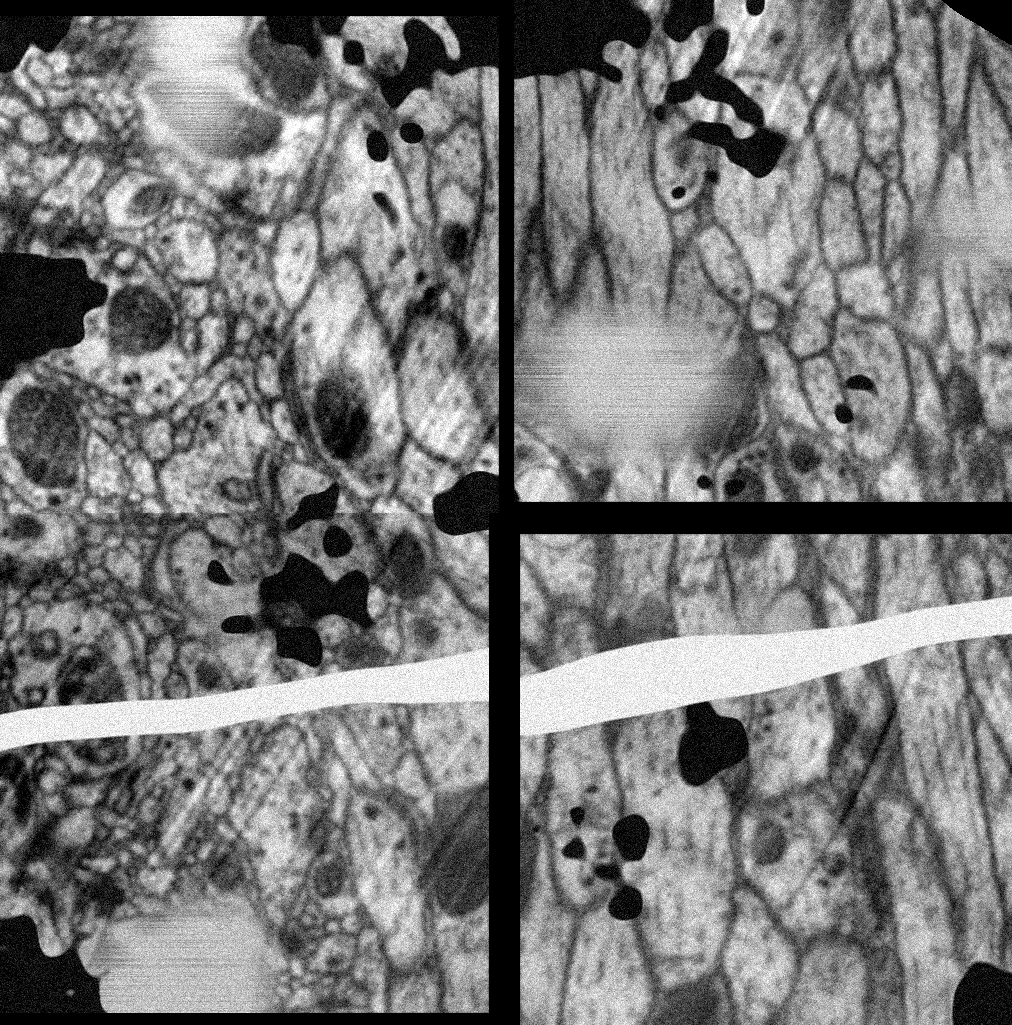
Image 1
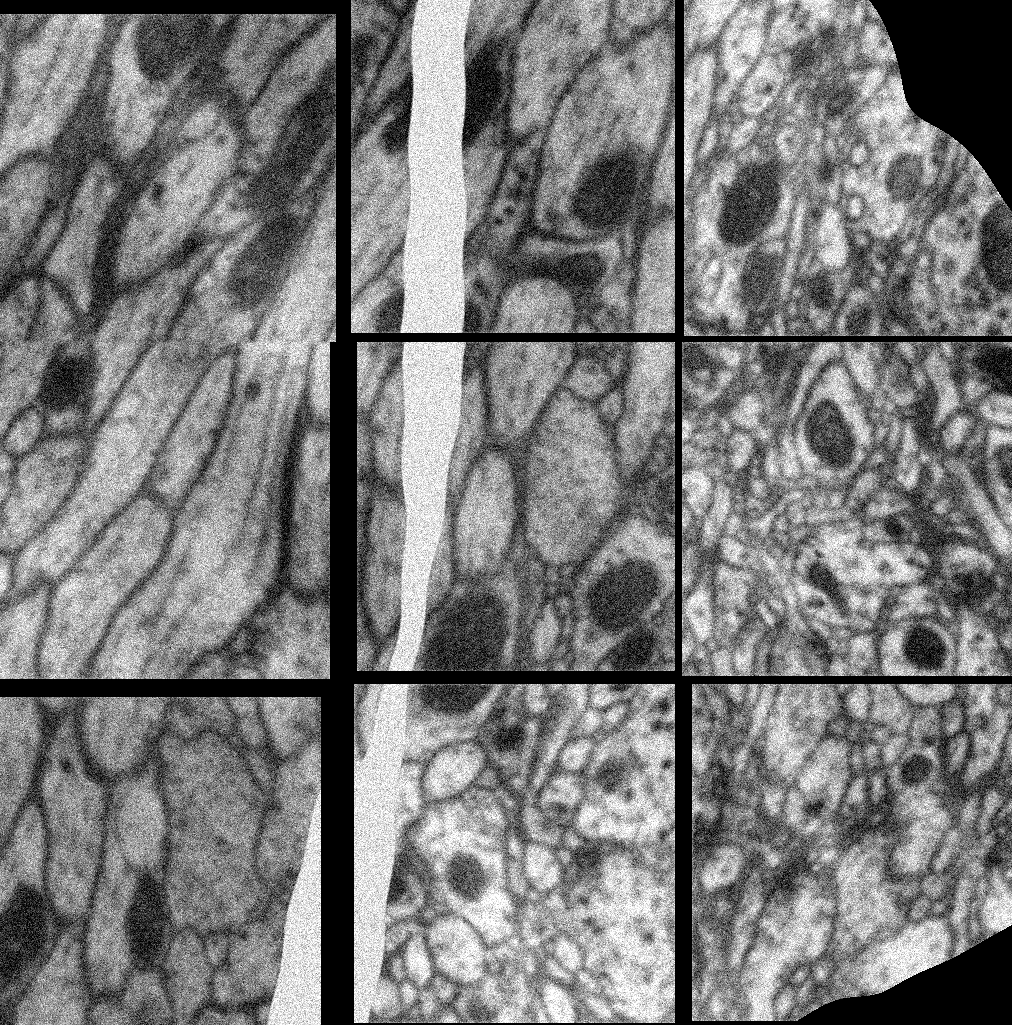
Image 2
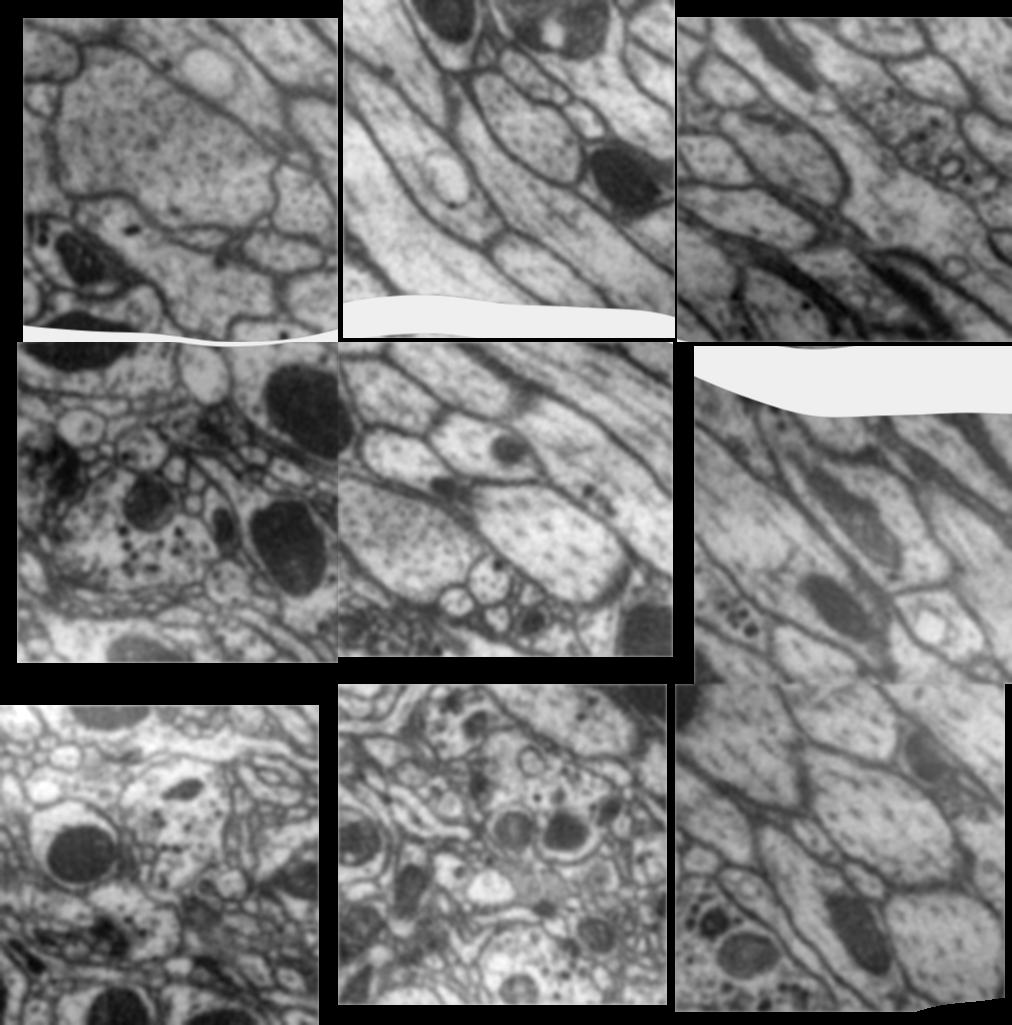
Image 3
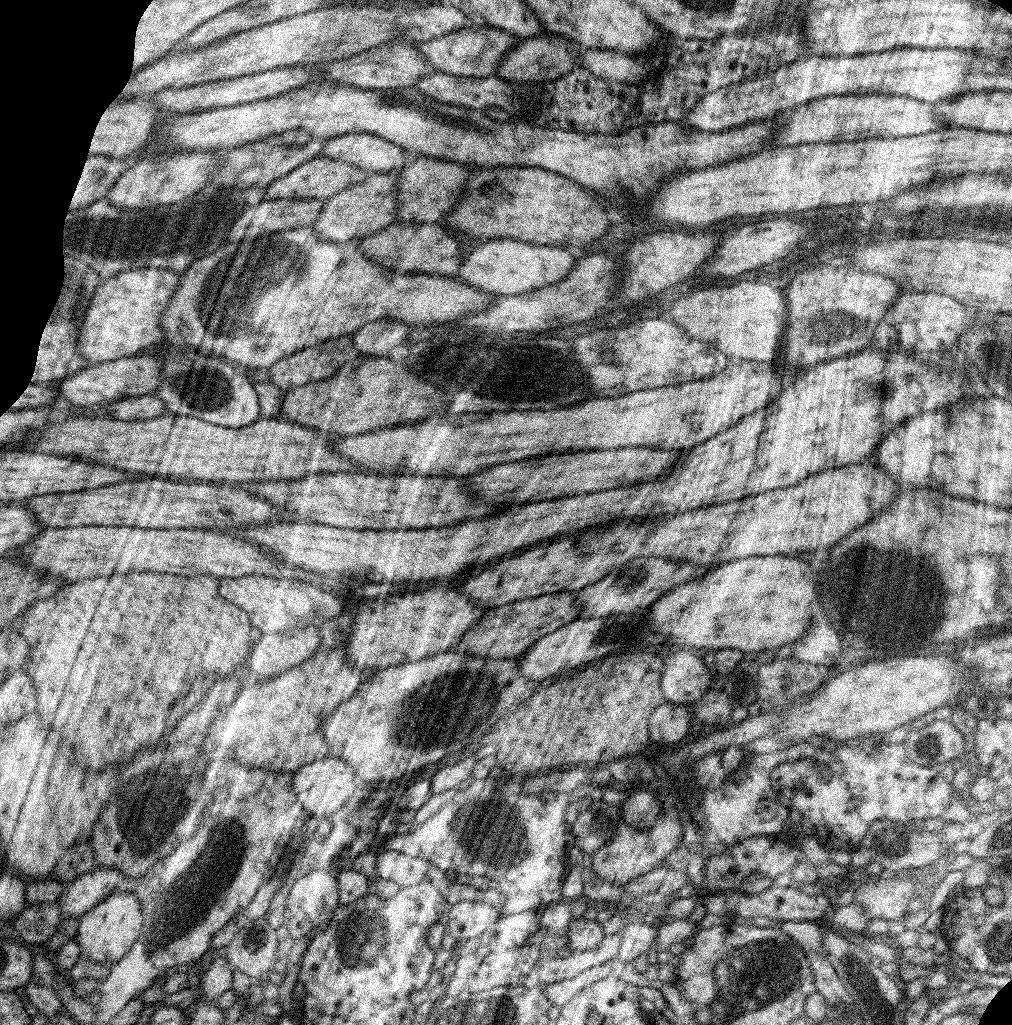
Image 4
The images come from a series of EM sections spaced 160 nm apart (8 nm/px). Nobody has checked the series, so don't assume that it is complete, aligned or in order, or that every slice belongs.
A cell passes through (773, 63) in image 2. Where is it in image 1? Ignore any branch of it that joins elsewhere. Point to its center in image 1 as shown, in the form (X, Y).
(332, 954)

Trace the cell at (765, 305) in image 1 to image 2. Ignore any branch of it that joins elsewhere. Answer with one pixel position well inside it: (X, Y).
(28, 430)

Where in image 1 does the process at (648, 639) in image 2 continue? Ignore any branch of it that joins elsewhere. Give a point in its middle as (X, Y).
(213, 333)

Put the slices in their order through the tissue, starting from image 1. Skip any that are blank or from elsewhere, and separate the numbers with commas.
1, 4, 3, 2

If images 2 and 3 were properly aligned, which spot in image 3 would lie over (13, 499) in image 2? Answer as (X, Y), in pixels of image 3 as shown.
(512, 88)

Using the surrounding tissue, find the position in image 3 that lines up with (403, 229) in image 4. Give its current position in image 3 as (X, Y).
(663, 61)

